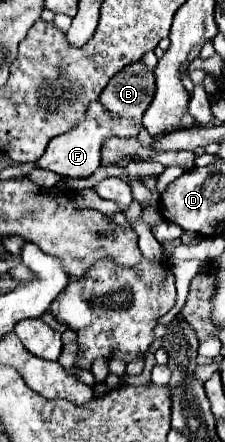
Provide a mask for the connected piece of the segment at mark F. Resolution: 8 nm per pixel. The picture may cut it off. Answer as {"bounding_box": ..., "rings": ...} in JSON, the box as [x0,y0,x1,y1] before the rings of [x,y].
{"bounding_box":[36,101,140,177],"rings":[[[92,101],[86,107],[86,117],[78,121],[76,127],[70,129],[68,133],[54,137],[48,143],[46,153],[36,163],[38,167],[60,173],[64,177],[90,177],[100,167],[100,149],[104,141],[110,137],[120,137],[120,139],[138,137],[138,129],[140,127],[134,121],[128,121],[128,117],[126,119],[116,117],[116,113],[108,113],[108,109],[104,109],[98,101]]]}

